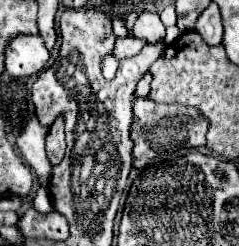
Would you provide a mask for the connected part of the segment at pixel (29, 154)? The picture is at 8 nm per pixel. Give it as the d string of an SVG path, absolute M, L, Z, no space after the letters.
M33 117L17 139L21 157L37 173L41 185L47 185L47 179L51 177L51 163L45 155L45 135L47 135L47 129L39 127L39 121Z

